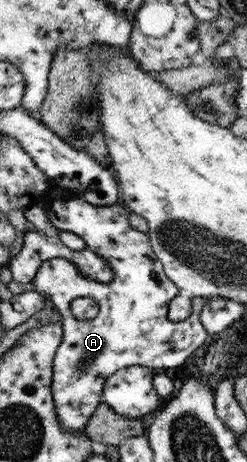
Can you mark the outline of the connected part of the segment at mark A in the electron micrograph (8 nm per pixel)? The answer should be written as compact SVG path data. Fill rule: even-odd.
M69 197L61 201L55 199L47 204L46 214L58 230L70 231L83 238L86 247L103 257L113 271L111 281L97 282L81 274L77 264L69 258L51 258L43 262L35 279L31 281L35 285L35 291L44 291L50 295L50 299L62 316L62 343L54 357L51 394L55 400L59 424L67 432L79 432L87 425L97 406L102 403L105 381L113 373L131 365L141 365L153 370L177 368L205 343L208 334L201 324L200 312L207 298L192 298L192 313L183 322L174 323L168 319L169 303L179 294L178 287L166 276L163 264L155 255L147 233L131 227L131 213L123 203L96 206L84 199ZM77 297L89 297L97 303L99 312L94 319L80 321L73 317L70 306Z

